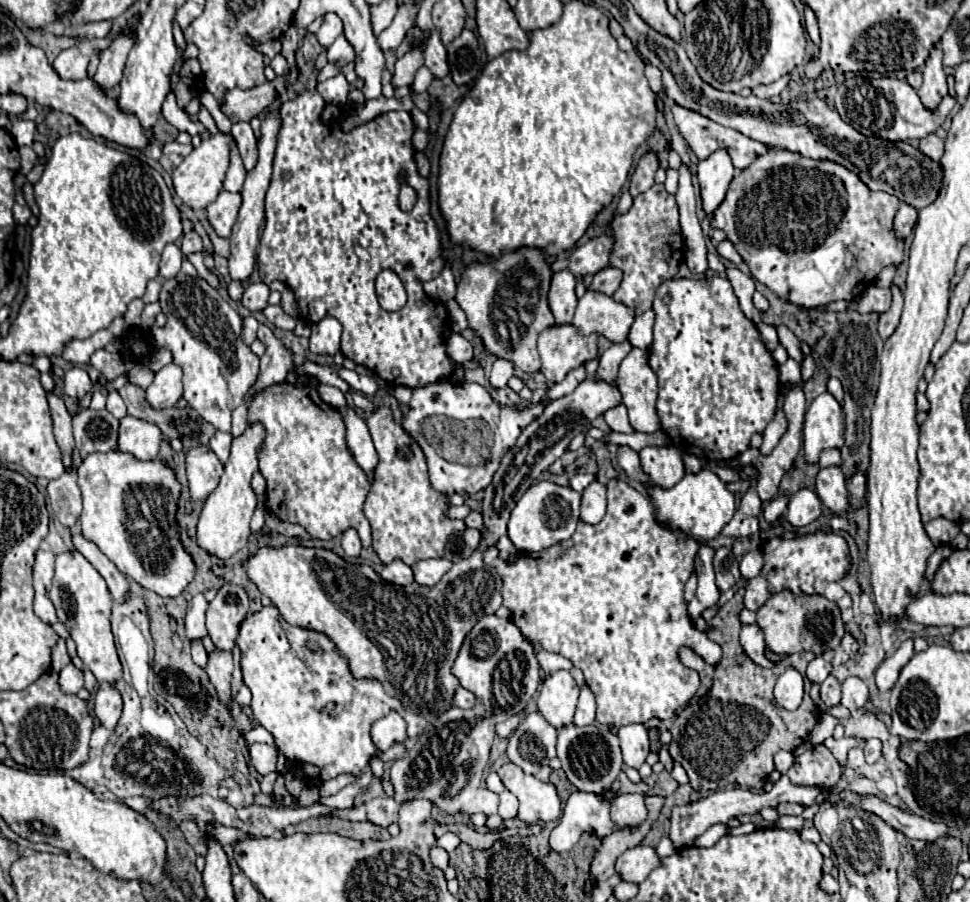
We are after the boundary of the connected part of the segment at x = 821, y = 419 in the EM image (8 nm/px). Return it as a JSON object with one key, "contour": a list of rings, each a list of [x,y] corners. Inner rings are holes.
{"contour":[[[822,393],[812,401],[804,415],[802,435],[806,463],[818,463],[820,451],[844,445],[844,411],[830,393]]]}

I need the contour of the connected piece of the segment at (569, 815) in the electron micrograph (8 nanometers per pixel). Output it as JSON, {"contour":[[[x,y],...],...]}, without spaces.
{"contour":[[[574,791],[564,805],[558,825],[550,833],[550,847],[562,853],[570,851],[582,833],[604,837],[614,831],[616,825],[610,819],[610,801],[596,793]]]}

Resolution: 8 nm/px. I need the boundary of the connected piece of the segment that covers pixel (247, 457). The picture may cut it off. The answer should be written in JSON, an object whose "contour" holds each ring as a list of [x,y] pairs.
{"contour":[[[260,423],[248,425],[246,431],[232,441],[232,455],[224,467],[224,475],[220,479],[220,485],[212,495],[206,499],[204,509],[198,519],[198,529],[196,529],[196,541],[198,545],[218,557],[218,559],[228,559],[234,553],[238,553],[242,547],[248,545],[250,537],[250,517],[256,509],[256,495],[250,489],[250,479],[258,471],[258,447],[264,439],[264,427]]]}

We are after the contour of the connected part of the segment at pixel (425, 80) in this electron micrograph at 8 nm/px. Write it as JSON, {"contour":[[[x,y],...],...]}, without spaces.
{"contour":[[[424,65],[416,71],[416,77],[414,77],[414,83],[410,85],[412,87],[412,91],[414,93],[424,93],[426,89],[428,89],[428,85],[432,83],[432,73],[430,73],[430,69],[426,69]]]}

